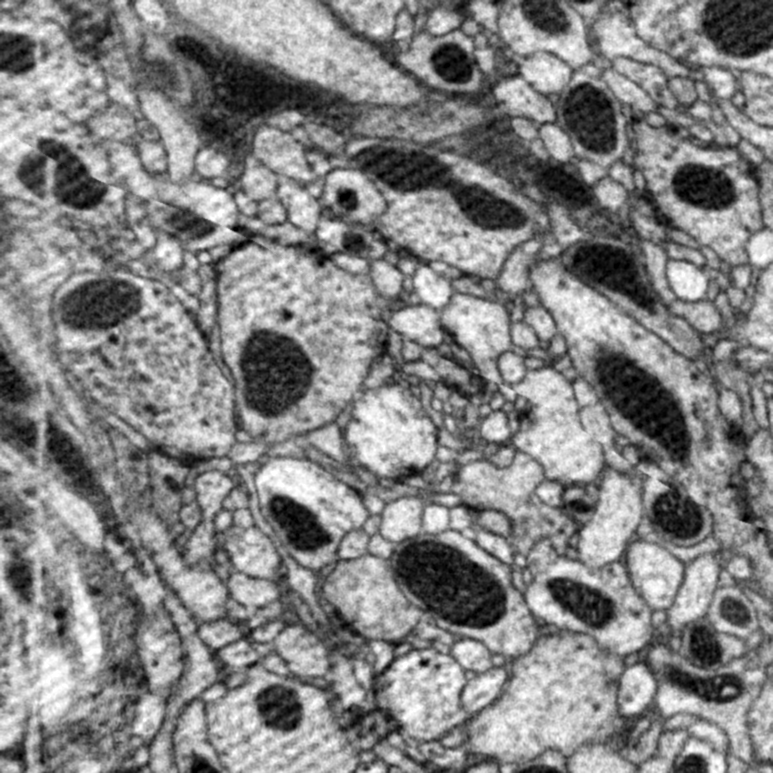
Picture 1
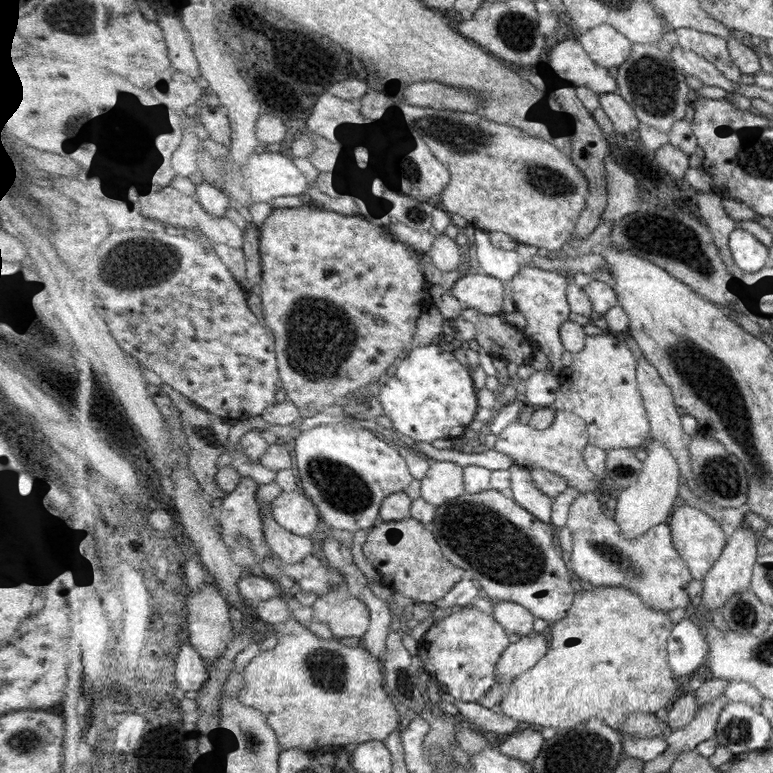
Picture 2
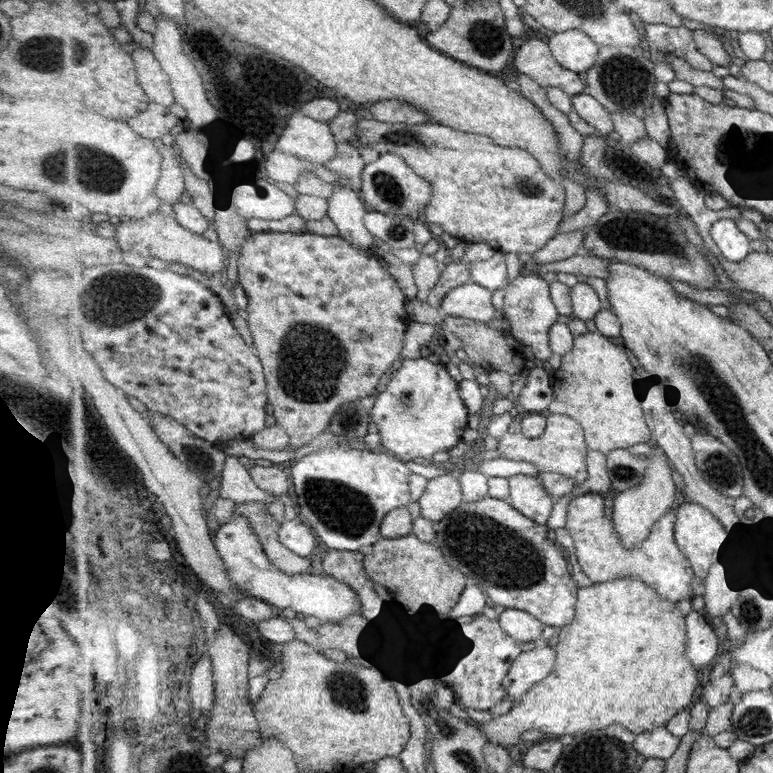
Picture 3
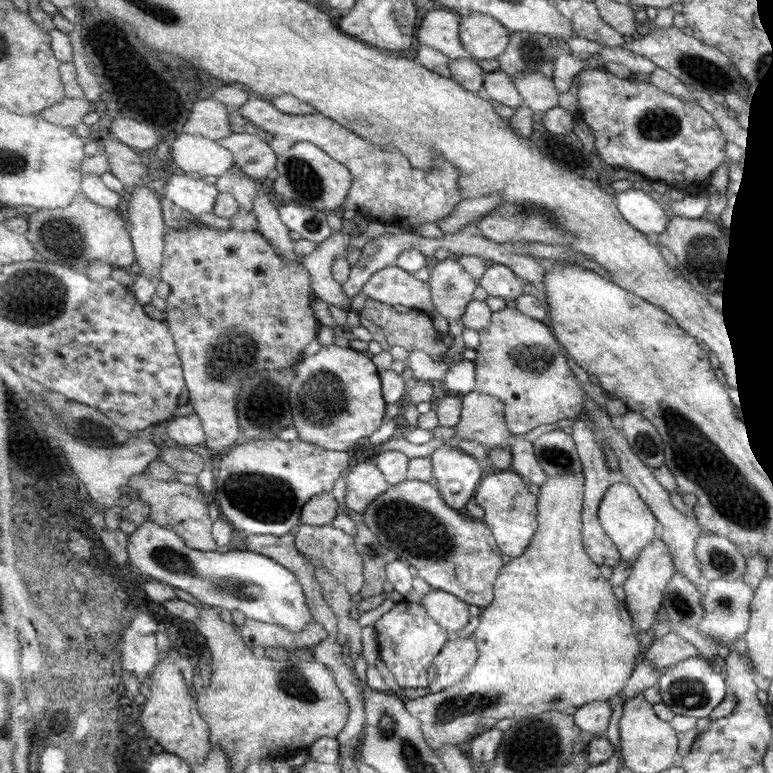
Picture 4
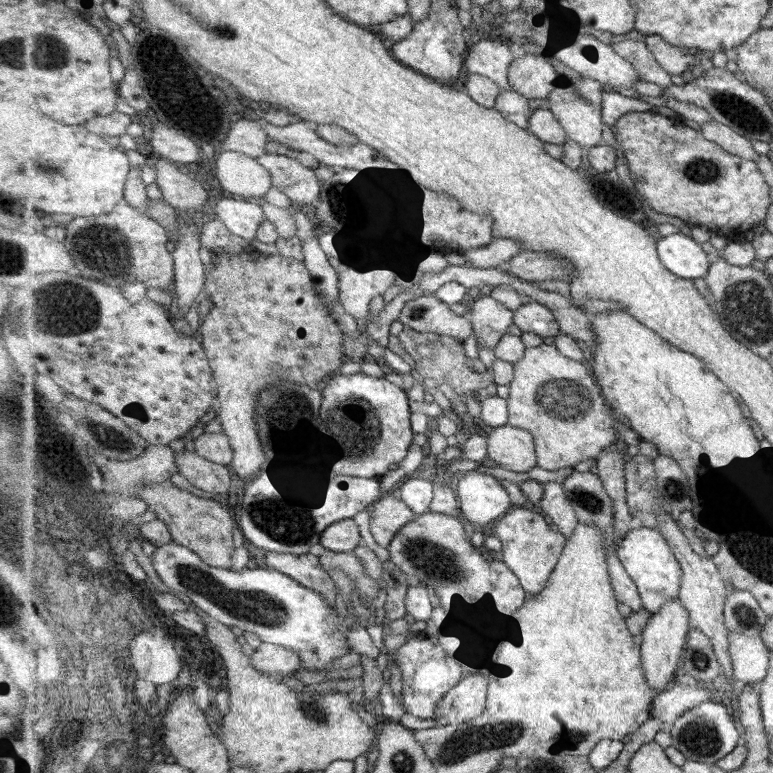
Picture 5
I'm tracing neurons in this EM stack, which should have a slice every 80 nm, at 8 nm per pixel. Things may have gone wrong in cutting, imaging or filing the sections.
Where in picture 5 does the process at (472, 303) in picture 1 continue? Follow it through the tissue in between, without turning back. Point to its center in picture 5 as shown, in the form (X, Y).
(491, 320)

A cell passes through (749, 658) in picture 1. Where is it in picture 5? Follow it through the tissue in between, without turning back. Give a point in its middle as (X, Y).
(751, 654)

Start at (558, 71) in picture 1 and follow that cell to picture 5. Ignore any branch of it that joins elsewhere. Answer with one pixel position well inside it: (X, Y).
(532, 76)

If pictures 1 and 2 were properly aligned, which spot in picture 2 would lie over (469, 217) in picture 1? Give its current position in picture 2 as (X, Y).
(530, 186)

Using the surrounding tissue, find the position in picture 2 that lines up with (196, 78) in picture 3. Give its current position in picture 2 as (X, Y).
(225, 51)

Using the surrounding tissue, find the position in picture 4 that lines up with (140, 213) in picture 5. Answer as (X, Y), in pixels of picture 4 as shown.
(98, 200)

